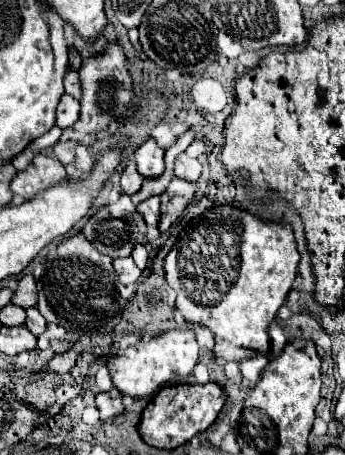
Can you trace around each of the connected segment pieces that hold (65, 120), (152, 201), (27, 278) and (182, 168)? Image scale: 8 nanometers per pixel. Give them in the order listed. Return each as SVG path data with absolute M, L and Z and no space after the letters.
M64 93L56 109L56 125L62 129L72 127L78 121L78 115L80 115L80 103Z
M150 197L138 205L138 211L144 215L148 227L158 227L160 221L160 197Z
M24 275L20 281L18 281L18 289L12 297L12 303L22 307L22 309L28 309L28 307L34 307L38 301L38 291L36 291L36 285L34 285L34 277L32 275Z
M182 153L174 163L174 171L176 171L176 177L184 177L188 181L198 181L200 173L202 173L202 165L198 159L192 159L186 153Z

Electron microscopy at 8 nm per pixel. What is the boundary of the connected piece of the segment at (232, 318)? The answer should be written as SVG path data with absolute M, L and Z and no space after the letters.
M216 207L212 211L206 213L206 217L200 217L196 221L192 221L190 225L186 225L182 231L180 231L180 237L178 241L174 243L172 251L168 253L166 257L166 263L164 263L164 271L166 271L166 283L176 291L176 309L182 313L182 317L188 321L188 323L196 323L196 325L204 325L212 331L214 335L214 357L216 359L222 359L222 361L238 361L234 359L234 353L240 351L240 349L250 349L250 351L256 351L256 353L268 353L270 351L270 337L268 337L268 325L276 319L276 311L280 309L280 305L284 303L286 295L290 293L292 289L292 283L296 279L296 271L298 271L298 261L300 261L300 255L296 251L296 241L294 241L294 235L292 235L292 229L288 225L280 225L280 223L264 223L260 221L256 215L248 213L248 211L240 211L236 207Z

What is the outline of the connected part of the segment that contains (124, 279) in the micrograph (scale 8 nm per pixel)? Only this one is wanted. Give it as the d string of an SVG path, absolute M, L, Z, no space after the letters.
M132 257L116 259L116 261L114 261L114 269L116 269L116 273L118 273L122 285L132 285L132 283L136 283L138 277L142 275L142 271L134 265Z

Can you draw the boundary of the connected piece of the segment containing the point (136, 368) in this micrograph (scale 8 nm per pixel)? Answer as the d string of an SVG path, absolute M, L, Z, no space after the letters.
M174 329L150 341L140 341L138 345L120 351L112 359L108 359L108 369L114 381L114 387L122 395L152 397L156 389L184 381L192 373L194 365L198 363L198 351L200 347L196 343L192 329Z

